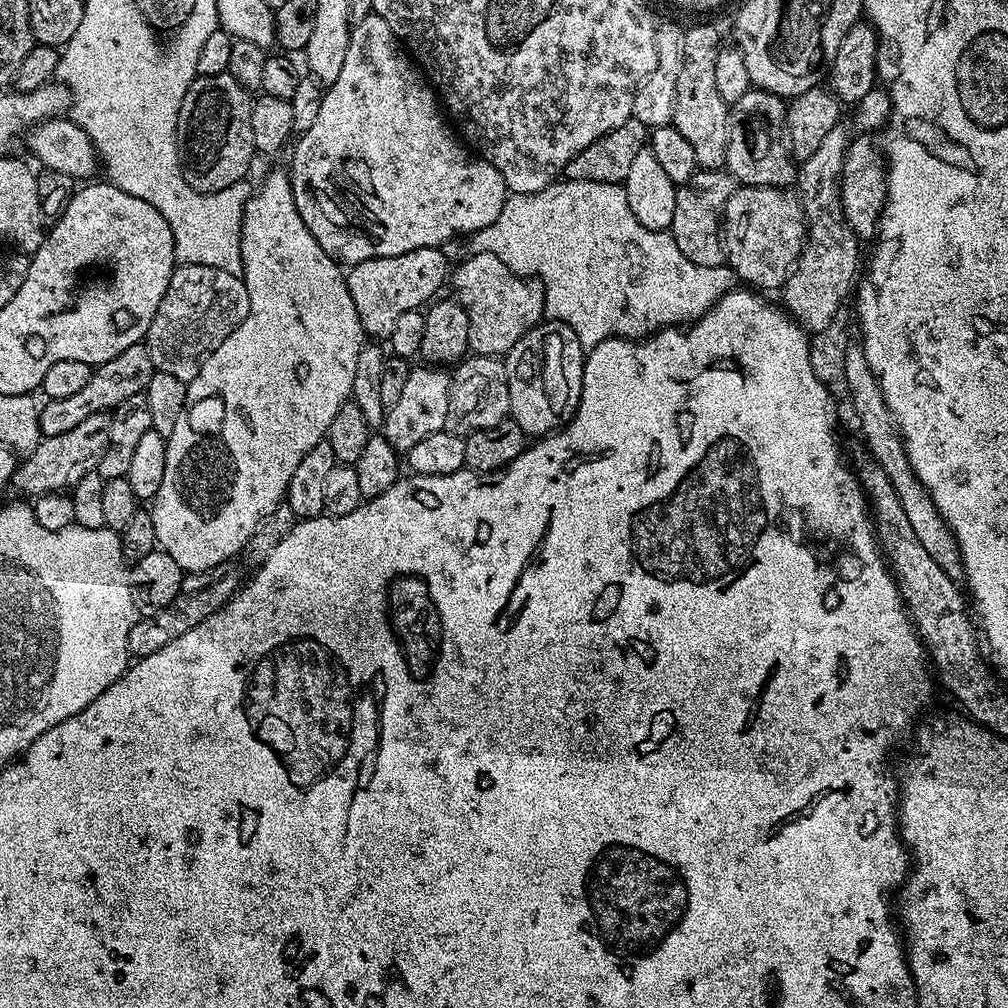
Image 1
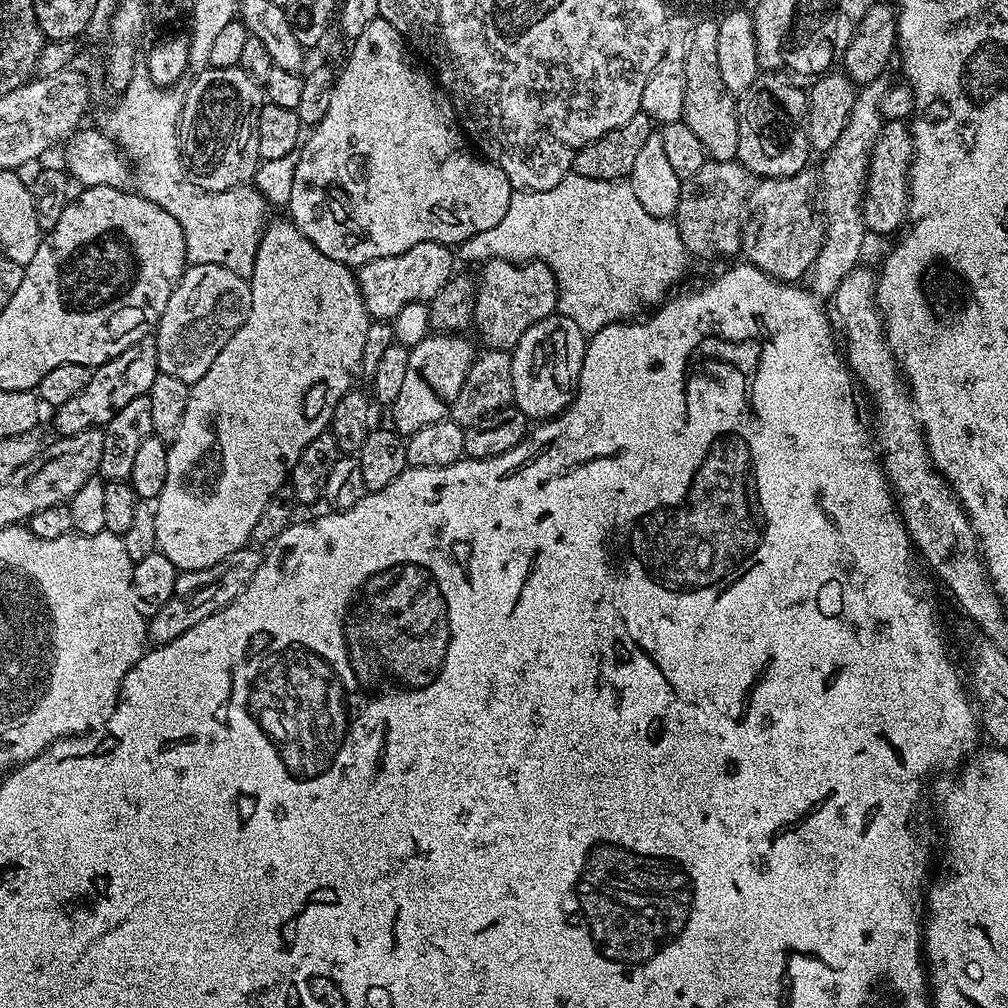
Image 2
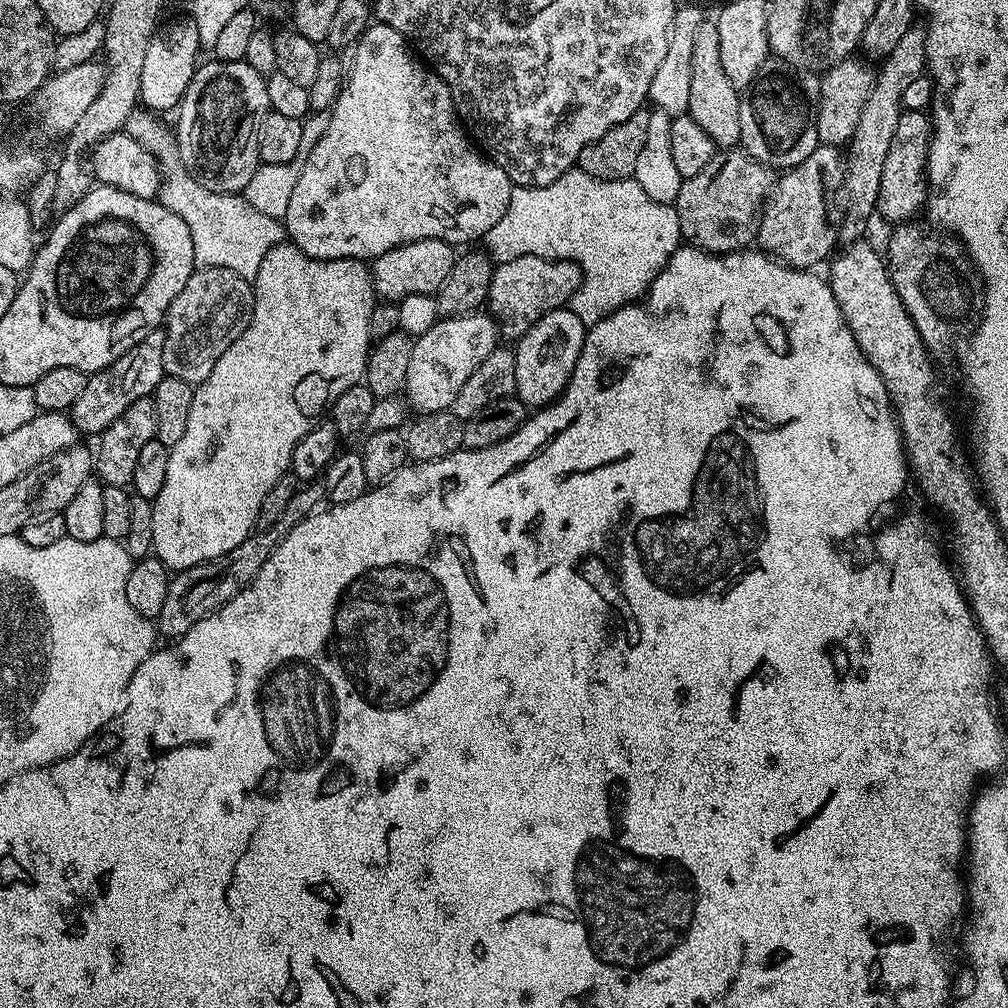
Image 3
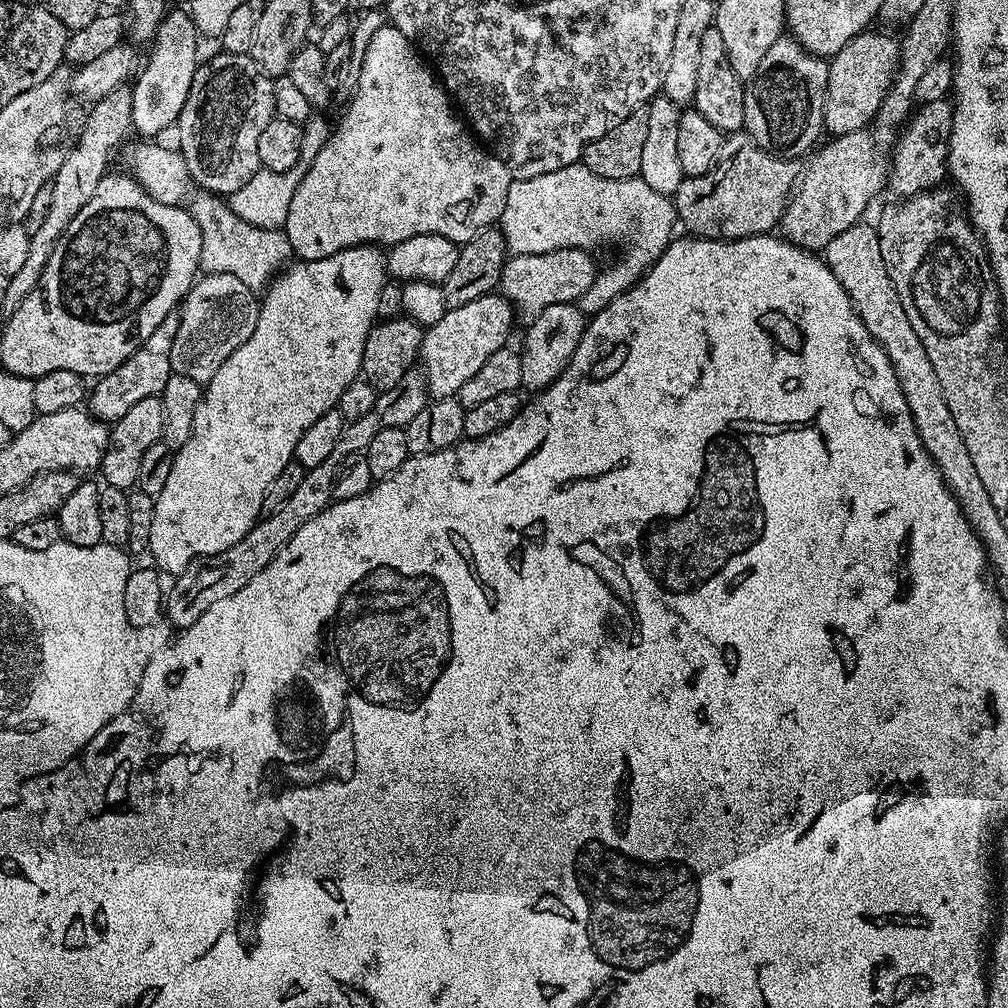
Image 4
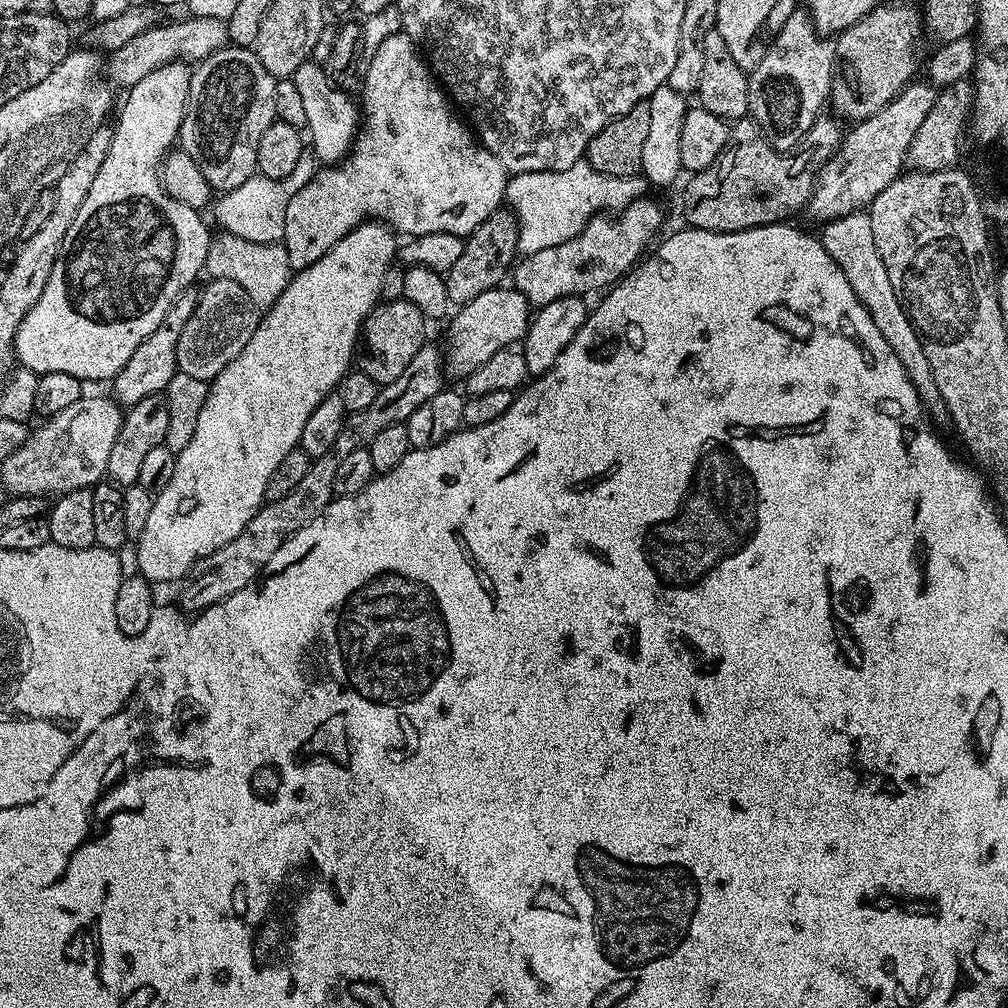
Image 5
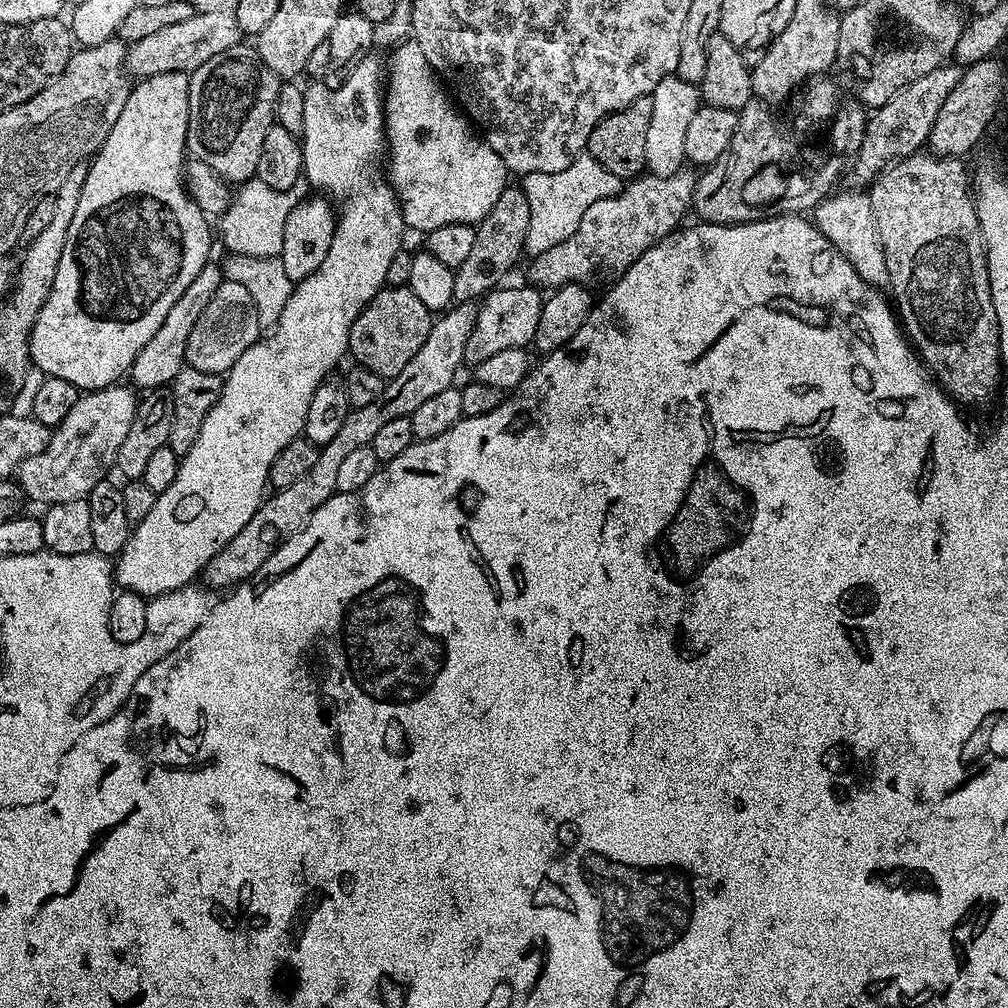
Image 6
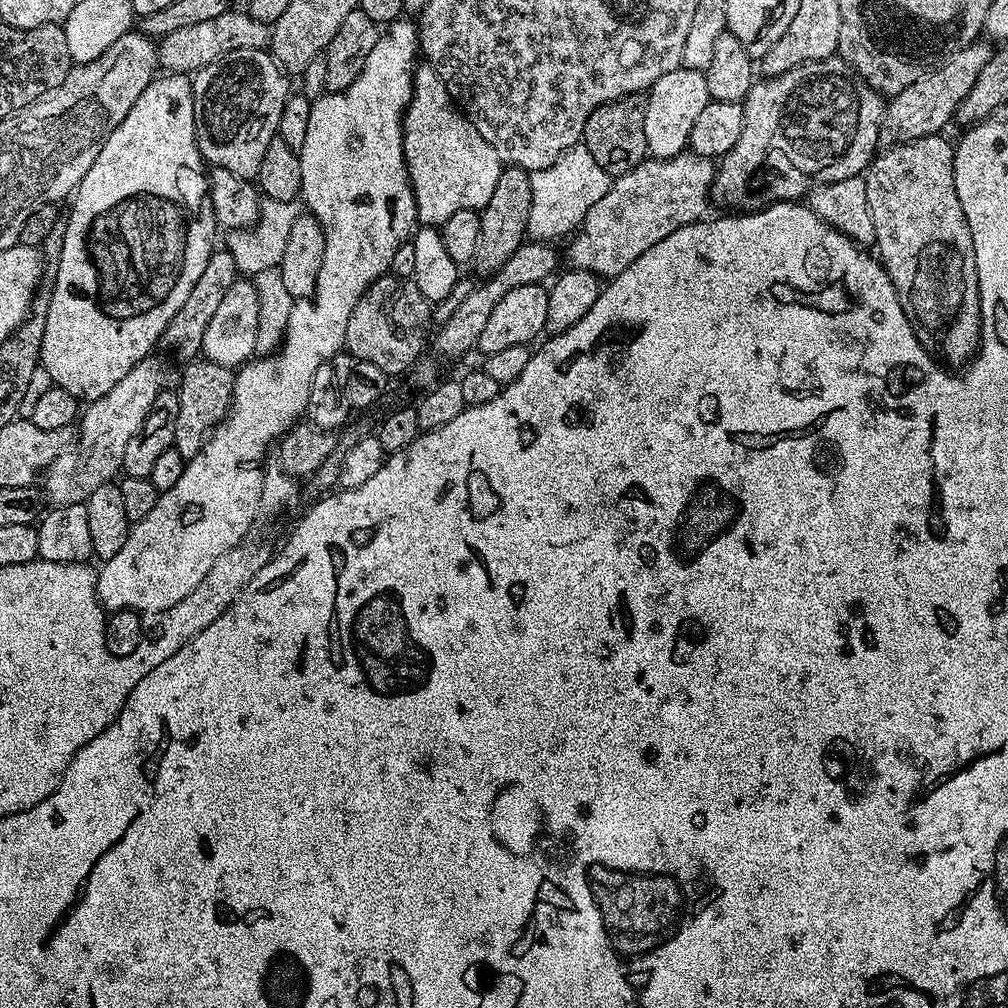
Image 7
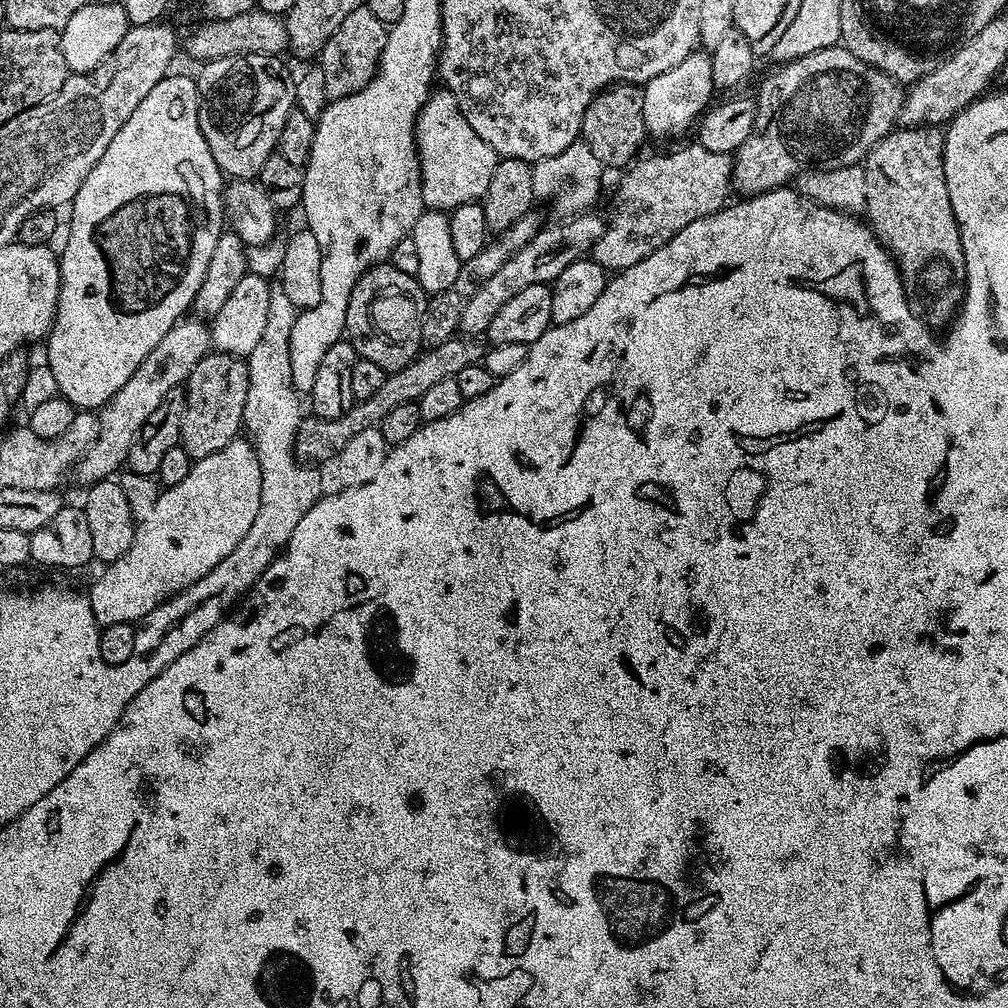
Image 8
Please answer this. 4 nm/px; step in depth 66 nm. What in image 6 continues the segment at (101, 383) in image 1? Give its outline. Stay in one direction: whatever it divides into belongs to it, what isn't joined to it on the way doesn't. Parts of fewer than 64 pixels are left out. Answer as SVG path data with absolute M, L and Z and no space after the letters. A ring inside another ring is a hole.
M209 262L202 270L198 270L194 282L190 282L190 286L186 286L186 290L182 290L182 298L178 298L178 302L174 302L174 306L170 306L170 314L166 314L162 326L158 326L154 338L150 338L150 342L146 342L146 346L142 346L142 350L138 350L138 358L134 358L130 377L132 376L133 382L131 381L131 383L137 389L151 390L171 385L173 378L186 367L184 362L186 342L190 342L190 332L194 330L194 322L198 322L198 318L202 318L202 310L206 310L210 298L214 298L214 290L218 290L218 286L223 281L223 267L219 263Z

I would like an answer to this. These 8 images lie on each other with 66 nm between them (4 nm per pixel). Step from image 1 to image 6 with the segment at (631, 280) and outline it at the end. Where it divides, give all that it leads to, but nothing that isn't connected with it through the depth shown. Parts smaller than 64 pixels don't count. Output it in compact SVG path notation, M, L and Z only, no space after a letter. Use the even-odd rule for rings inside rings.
M587 154L577 156L566 170L558 170L554 174L529 172L523 180L526 202L530 206L530 230L524 247L532 254L550 250L550 246L558 246L558 242L566 242L566 238L578 230L578 222L582 222L588 203L612 196L622 187L619 176L610 174L610 170Z

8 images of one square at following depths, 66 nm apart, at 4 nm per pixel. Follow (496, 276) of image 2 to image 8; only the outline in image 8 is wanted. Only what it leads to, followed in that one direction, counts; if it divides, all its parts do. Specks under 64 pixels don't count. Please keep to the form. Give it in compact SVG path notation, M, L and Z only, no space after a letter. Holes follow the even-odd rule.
M698 142L691 143L685 148L664 152L661 156L645 155L637 159L621 175L625 176L616 188L616 201L612 204L612 213L607 213L602 238L598 238L590 253L591 259L598 261L609 273L619 274L623 268L634 266L634 262L642 262L642 258L654 254L658 246L666 246L666 242L670 242L670 238L674 238L678 230L690 226L690 222L698 222L698 218L706 218L711 212L719 212L725 207L729 199L728 192L733 191L733 157L729 154L714 154Z

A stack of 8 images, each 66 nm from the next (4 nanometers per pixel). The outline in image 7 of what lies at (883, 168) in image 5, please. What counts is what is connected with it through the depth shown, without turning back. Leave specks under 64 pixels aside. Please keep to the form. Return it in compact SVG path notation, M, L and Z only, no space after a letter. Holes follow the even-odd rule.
M973 42L968 47L952 53L949 60L945 60L930 74L918 78L911 86L906 86L898 95L887 101L884 110L884 126L882 136L889 145L905 144L923 136L935 136L943 133L944 124L952 124L954 115L962 98L970 92L970 86L978 80L982 66L990 62L994 51L988 42Z

